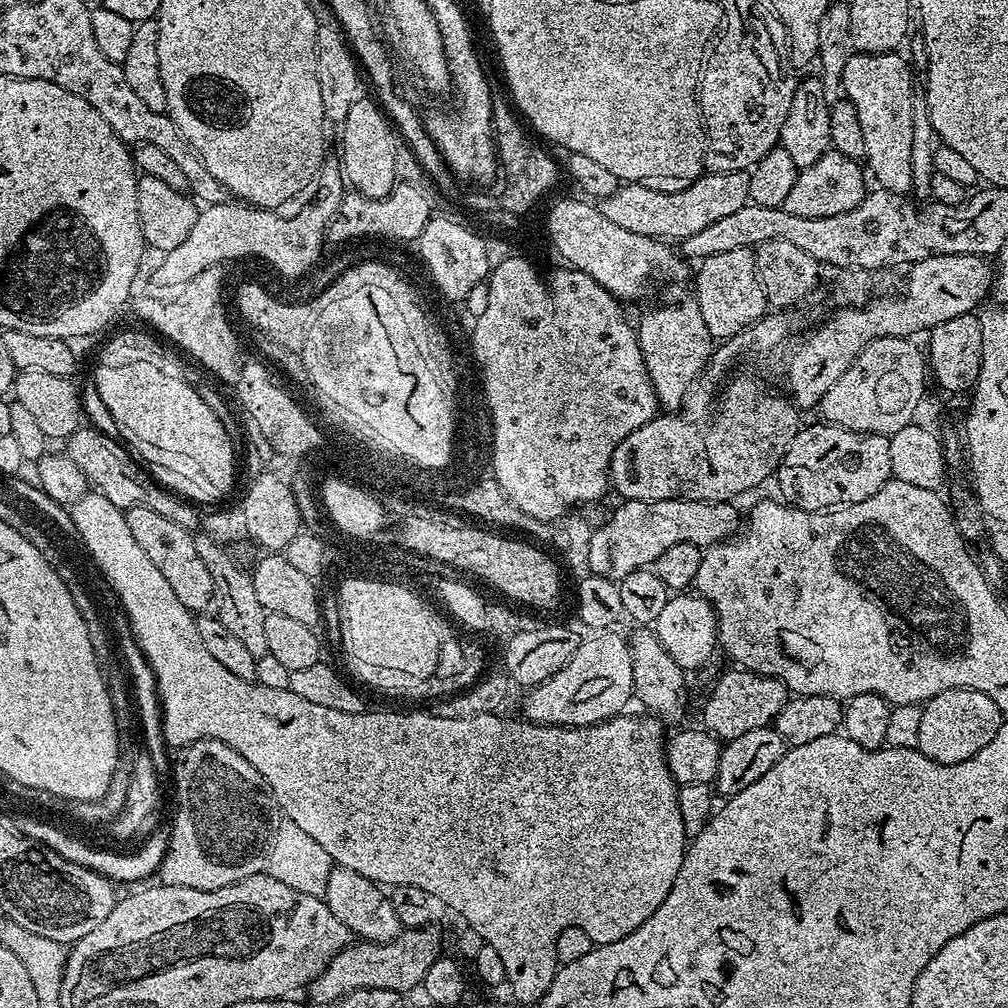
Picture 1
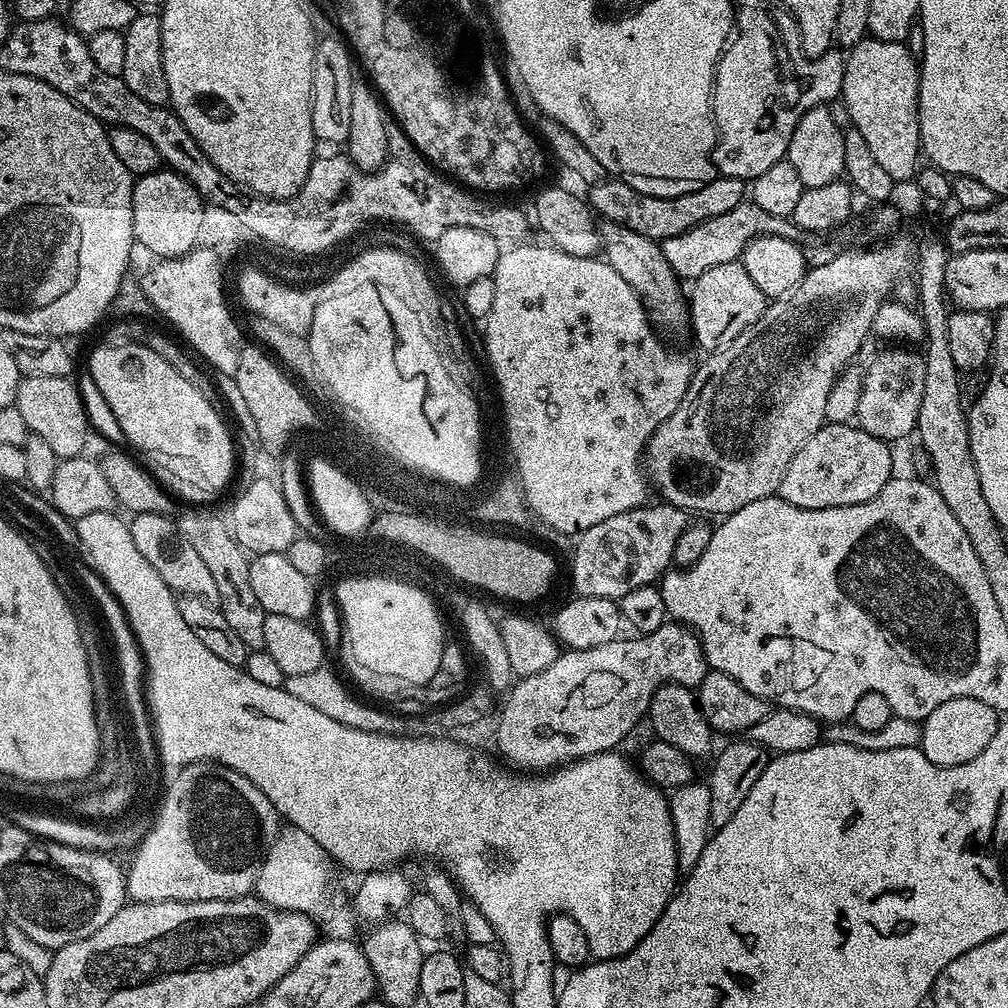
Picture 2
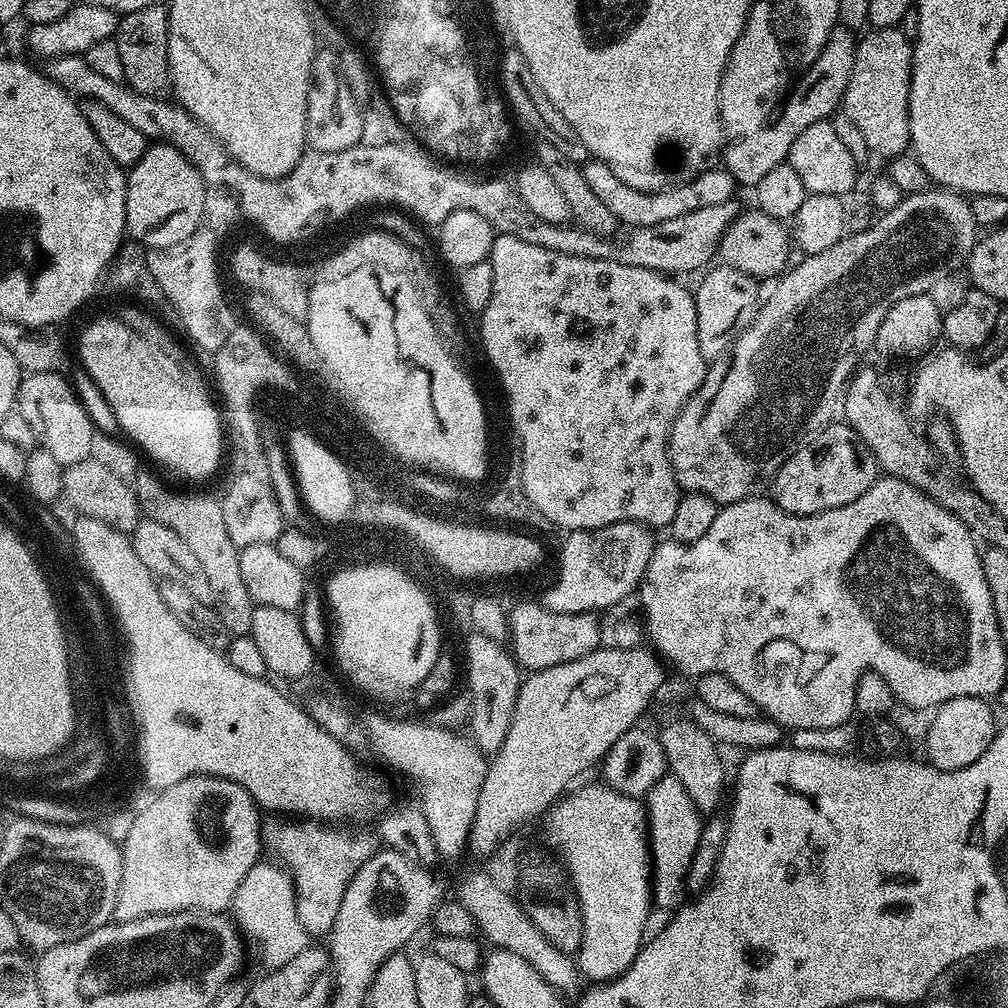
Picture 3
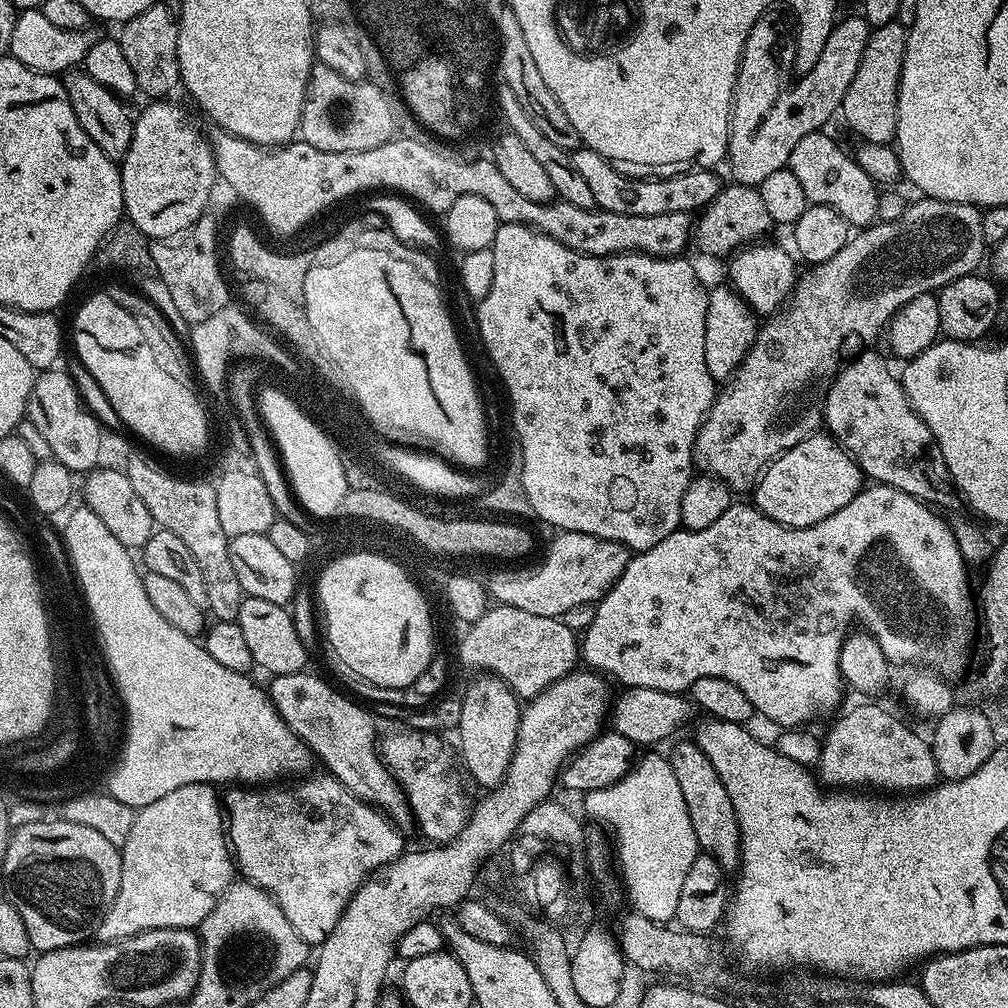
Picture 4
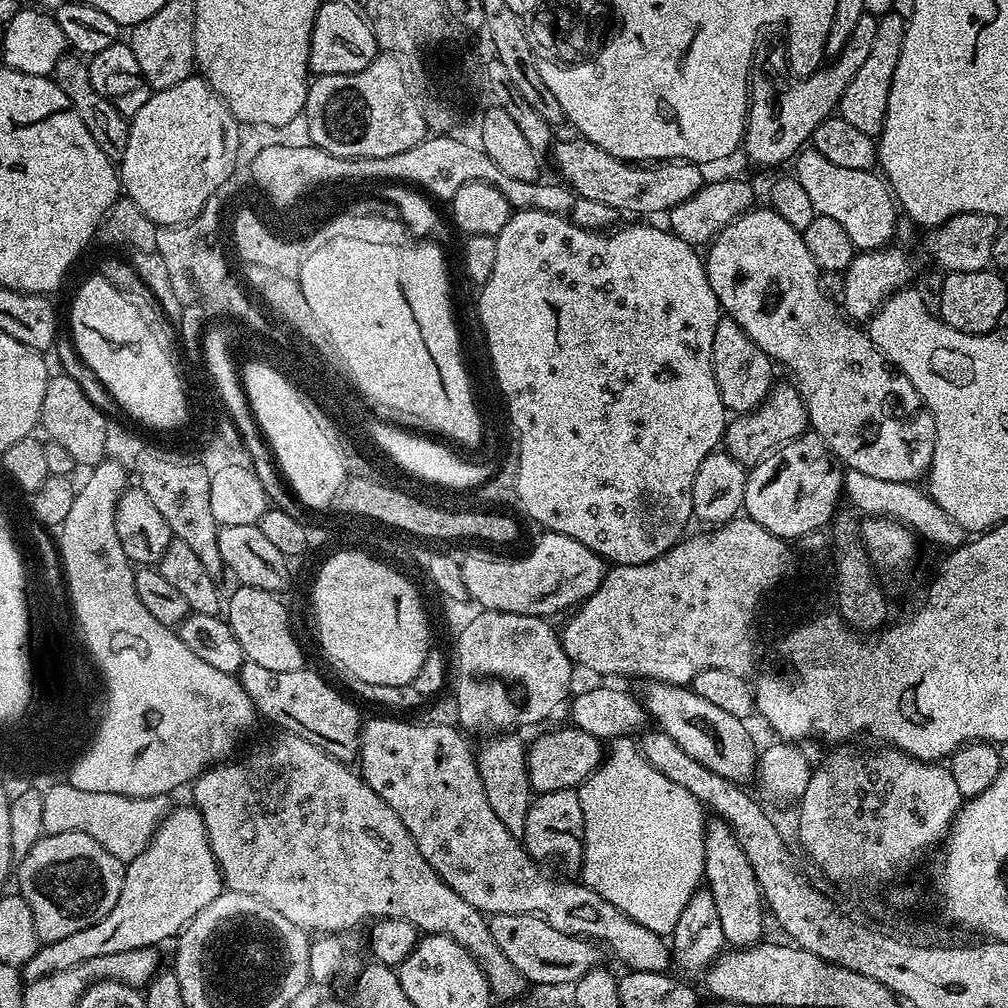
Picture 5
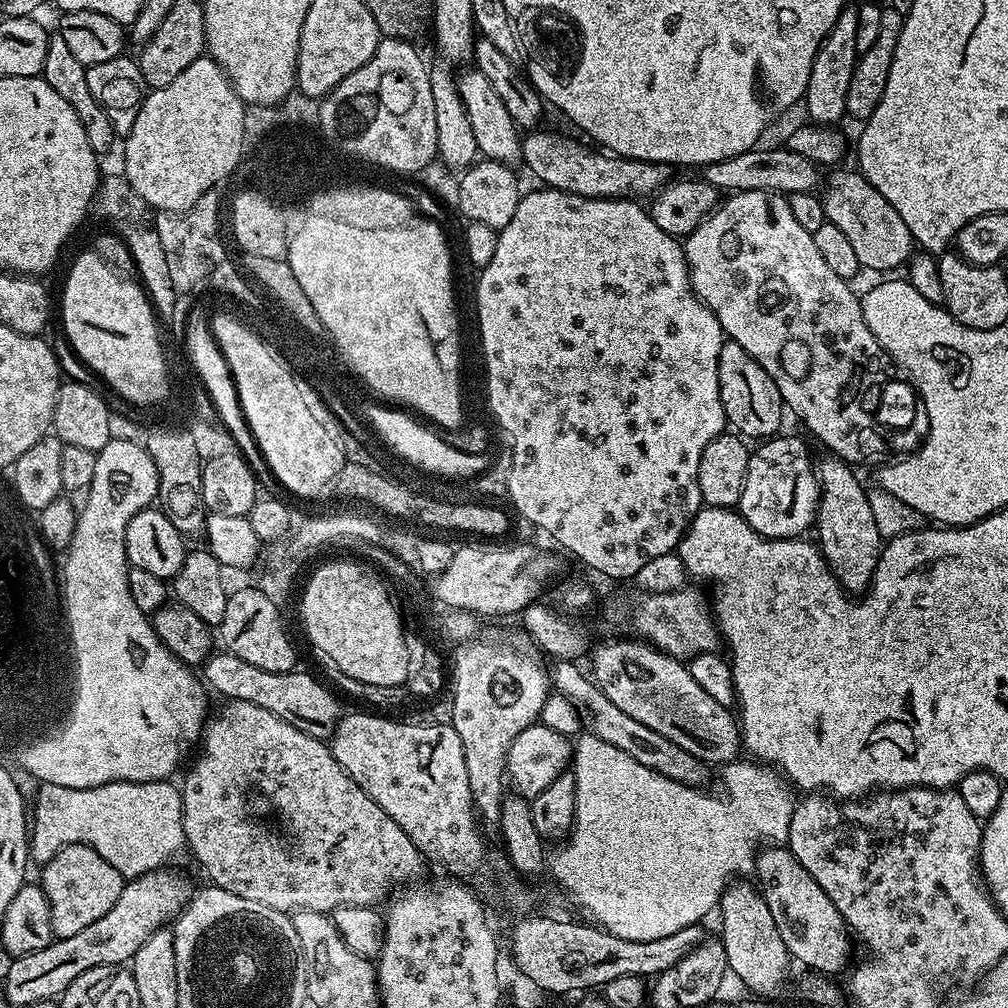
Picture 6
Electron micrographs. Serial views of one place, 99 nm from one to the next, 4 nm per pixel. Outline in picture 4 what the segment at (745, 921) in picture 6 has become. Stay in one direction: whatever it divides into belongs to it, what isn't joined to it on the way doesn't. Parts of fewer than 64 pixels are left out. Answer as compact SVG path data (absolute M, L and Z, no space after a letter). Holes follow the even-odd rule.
M677 739L672 752L667 753L670 766L674 770L674 778L678 778L678 786L682 790L682 798L686 798L686 814L690 814L690 826L694 826L694 838L696 839L699 851L712 856L725 873L732 874L740 867L740 823L734 814L734 802L730 802L730 794L726 794L726 786L722 786L722 778L718 778L718 770L706 758L704 751L691 739Z

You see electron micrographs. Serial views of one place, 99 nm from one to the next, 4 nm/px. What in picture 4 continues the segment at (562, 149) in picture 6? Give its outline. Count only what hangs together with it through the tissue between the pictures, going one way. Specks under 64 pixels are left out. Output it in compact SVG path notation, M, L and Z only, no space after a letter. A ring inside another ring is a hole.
M583 146L575 149L570 159L574 170L578 170L578 175L590 185L596 207L614 214L696 214L714 200L722 187L722 180L715 176L717 173L707 168L693 167L691 170L677 171L680 172L677 176L656 174L653 180L635 180L613 161Z

